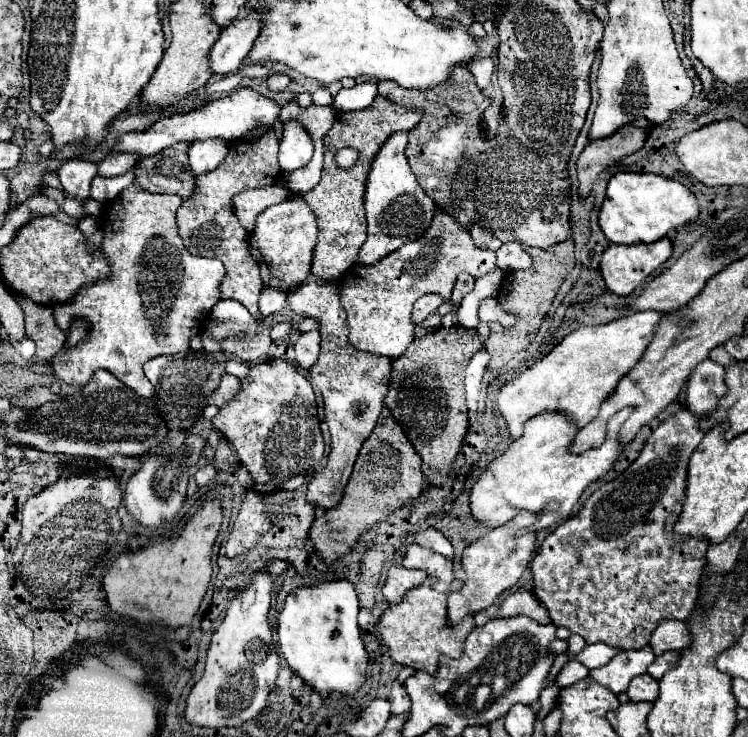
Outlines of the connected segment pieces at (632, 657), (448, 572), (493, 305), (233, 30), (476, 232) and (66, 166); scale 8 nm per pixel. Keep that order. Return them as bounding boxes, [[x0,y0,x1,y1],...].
[[590,646,654,694],[404,544,454,584],[478,298,512,326],[210,4,260,76],[470,224,502,251],[58,159,96,216]]

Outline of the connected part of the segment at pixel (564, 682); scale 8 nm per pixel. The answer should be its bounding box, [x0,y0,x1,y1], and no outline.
[556,660,588,688]

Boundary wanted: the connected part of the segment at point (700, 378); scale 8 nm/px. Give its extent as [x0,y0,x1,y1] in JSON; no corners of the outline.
[686,360,728,420]

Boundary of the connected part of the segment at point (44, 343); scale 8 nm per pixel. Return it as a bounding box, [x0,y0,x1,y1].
[10,292,66,362]

